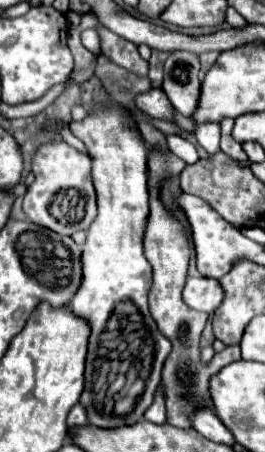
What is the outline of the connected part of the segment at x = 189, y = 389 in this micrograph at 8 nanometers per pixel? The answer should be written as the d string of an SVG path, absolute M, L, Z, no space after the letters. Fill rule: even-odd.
M151 148L149 160L147 160L147 178L149 178L149 216L145 222L145 234L143 234L143 252L153 268L153 286L149 290L149 310L159 326L159 330L171 340L173 350L163 366L163 378L165 378L165 398L167 398L167 424L175 428L189 428L187 412L197 404L209 404L207 400L207 388L209 378L217 374L223 366L235 362L241 358L239 346L227 346L223 352L215 354L213 360L203 366L199 360L199 338L207 324L207 314L191 310L183 300L181 292L187 282L187 270L189 270L189 256L191 248L185 236L183 222L169 210L161 200L159 192L165 180L179 176L179 172L185 168L185 162L177 158L171 150Z

